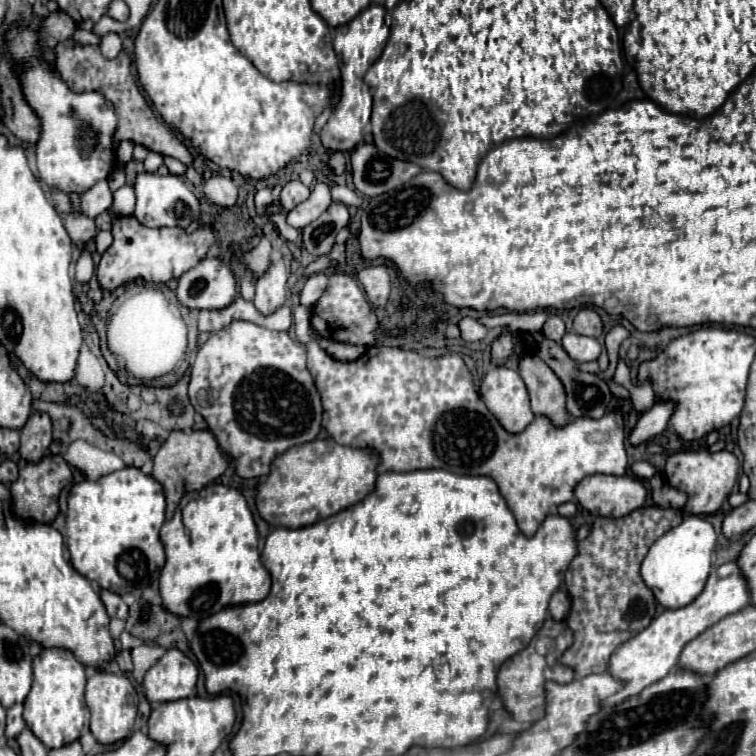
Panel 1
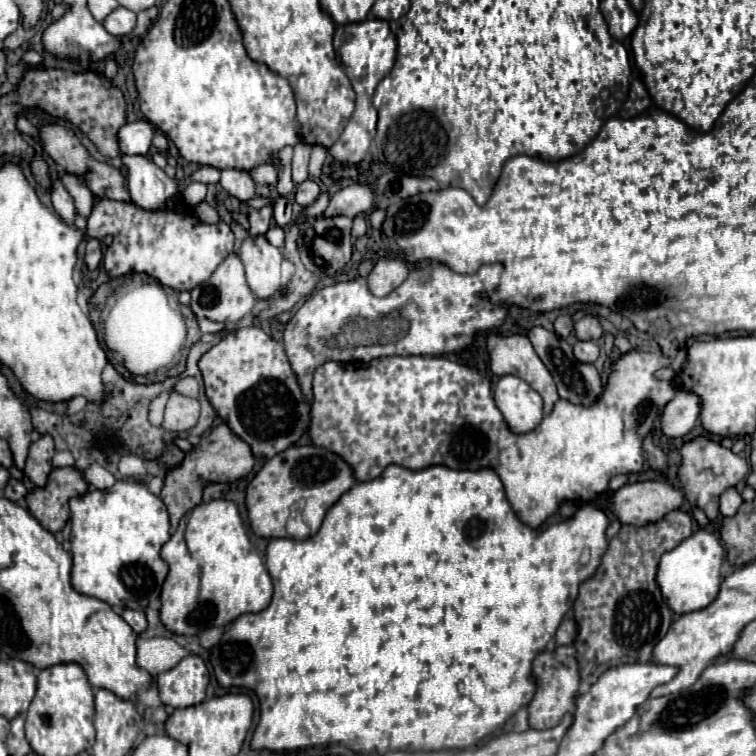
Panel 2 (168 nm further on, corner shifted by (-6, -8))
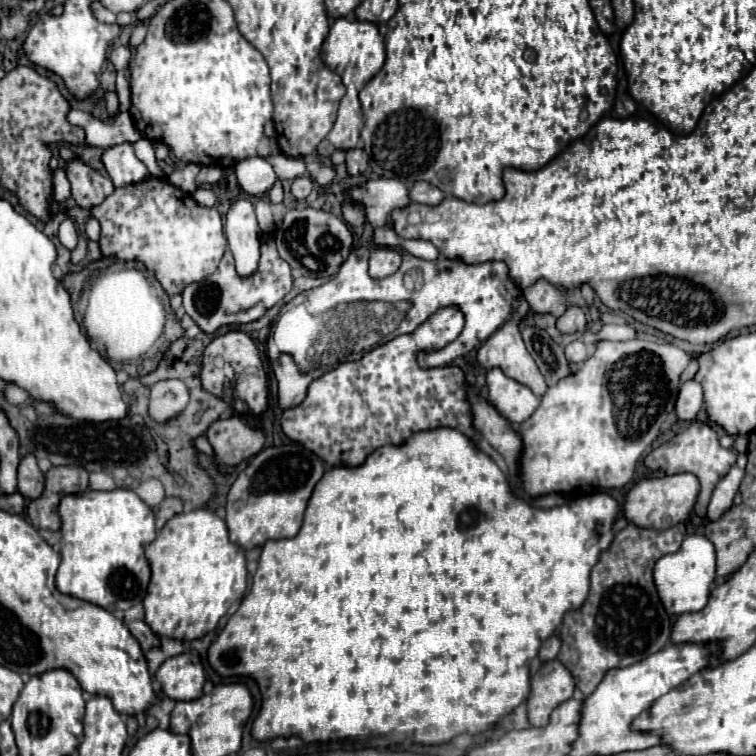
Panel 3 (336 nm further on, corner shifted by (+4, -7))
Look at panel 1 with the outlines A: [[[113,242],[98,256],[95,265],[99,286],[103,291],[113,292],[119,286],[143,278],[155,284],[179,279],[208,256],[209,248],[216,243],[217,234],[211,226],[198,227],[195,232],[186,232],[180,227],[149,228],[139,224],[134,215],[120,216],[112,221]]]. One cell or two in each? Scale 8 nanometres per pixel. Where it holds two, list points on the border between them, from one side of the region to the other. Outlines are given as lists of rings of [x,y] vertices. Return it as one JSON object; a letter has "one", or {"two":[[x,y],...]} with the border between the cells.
{"A":"one"}

